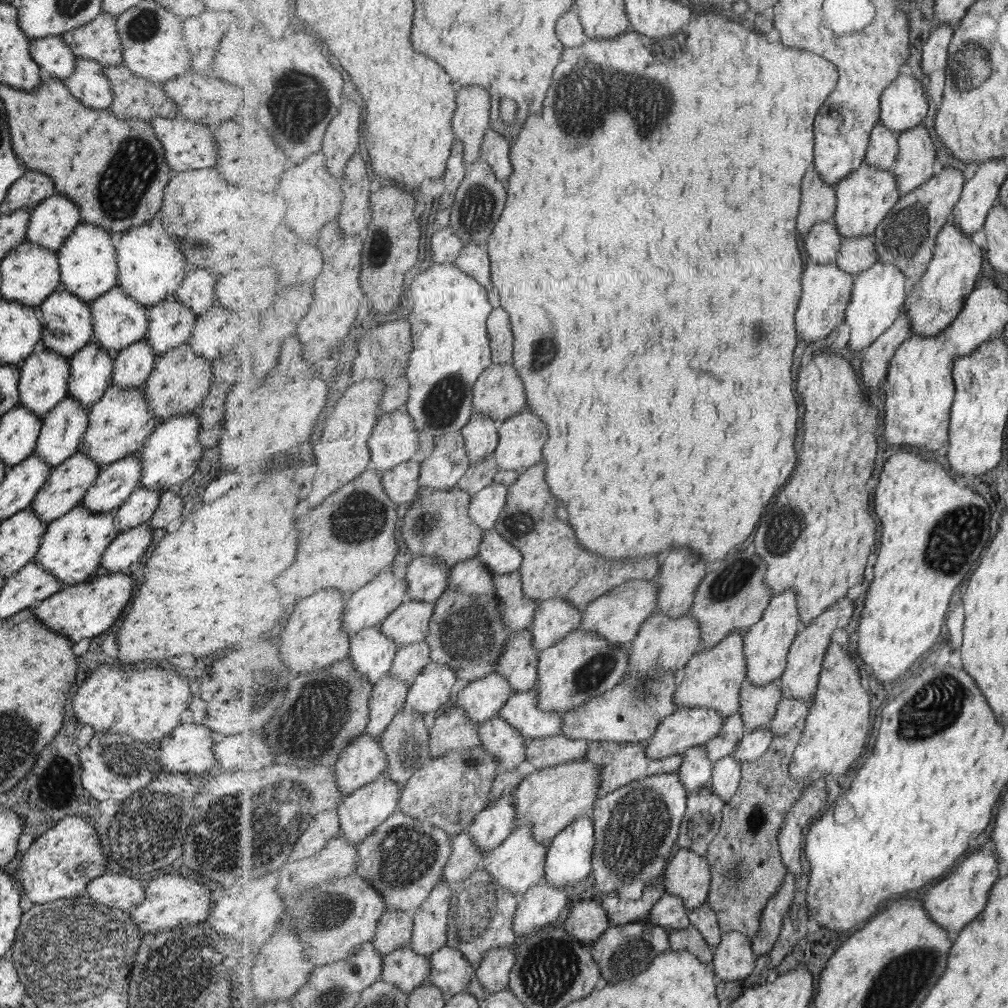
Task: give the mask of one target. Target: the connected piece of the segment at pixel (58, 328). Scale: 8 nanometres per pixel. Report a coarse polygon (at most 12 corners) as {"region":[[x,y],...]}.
{"region":[[59,287],[41,301],[40,345],[69,358],[92,340],[89,303]]}

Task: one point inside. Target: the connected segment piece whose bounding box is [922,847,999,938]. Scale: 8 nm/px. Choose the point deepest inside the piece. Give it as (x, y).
(960, 896)

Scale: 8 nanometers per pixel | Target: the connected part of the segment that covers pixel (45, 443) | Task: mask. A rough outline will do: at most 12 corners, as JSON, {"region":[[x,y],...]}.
{"region":[[66,396],[43,414],[33,454],[53,468],[78,450],[88,407]]}

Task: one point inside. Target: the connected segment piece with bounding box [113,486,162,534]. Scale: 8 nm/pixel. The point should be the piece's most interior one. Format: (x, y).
(139, 505)

